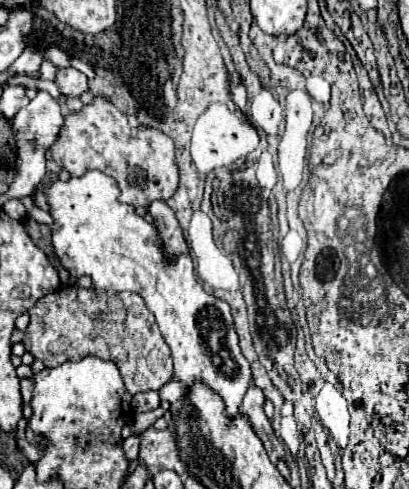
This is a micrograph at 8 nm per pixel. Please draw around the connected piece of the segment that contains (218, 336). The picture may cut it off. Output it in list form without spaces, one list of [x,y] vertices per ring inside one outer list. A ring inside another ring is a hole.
[[[89,170],[81,178],[69,178],[69,182],[57,180],[51,184],[47,200],[55,218],[51,226],[55,254],[71,276],[91,276],[97,290],[129,290],[143,296],[171,348],[171,380],[183,384],[181,402],[187,398],[189,388],[201,382],[221,396],[229,418],[239,416],[241,400],[251,384],[251,366],[241,354],[229,304],[201,288],[189,256],[167,262],[161,246],[155,242],[157,228],[139,218],[133,206],[117,202],[117,194],[117,182],[99,170]]]

